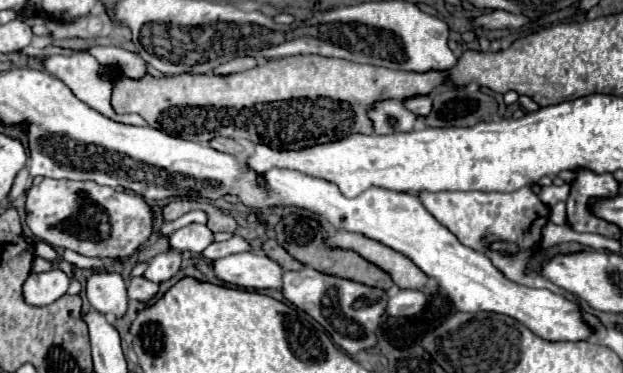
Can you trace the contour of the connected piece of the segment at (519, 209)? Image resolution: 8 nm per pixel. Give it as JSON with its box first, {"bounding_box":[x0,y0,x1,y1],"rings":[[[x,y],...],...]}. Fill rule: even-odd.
{"bounding_box":[419,186,607,340],"rings":[[[531,186],[519,188],[515,192],[503,194],[503,192],[419,192],[419,200],[421,204],[443,224],[447,226],[465,246],[483,252],[491,258],[491,262],[513,282],[519,282],[523,286],[531,286],[531,288],[547,288],[551,292],[557,292],[561,296],[565,296],[567,300],[573,300],[579,306],[581,318],[591,326],[593,338],[603,340],[607,334],[607,328],[601,324],[601,320],[597,316],[593,316],[591,312],[587,312],[583,308],[583,304],[571,294],[565,292],[563,288],[557,288],[555,284],[551,284],[549,280],[541,280],[541,278],[527,278],[525,274],[525,264],[529,254],[527,252],[535,252],[541,240],[541,230],[549,220],[549,208],[537,198],[537,194],[531,190]],[[493,240],[507,240],[507,242],[517,242],[521,246],[521,252],[515,256],[501,256],[497,252],[491,252],[487,248],[489,242]]]}

